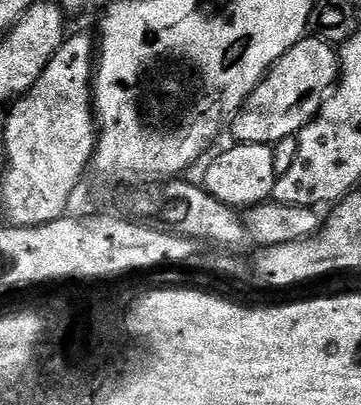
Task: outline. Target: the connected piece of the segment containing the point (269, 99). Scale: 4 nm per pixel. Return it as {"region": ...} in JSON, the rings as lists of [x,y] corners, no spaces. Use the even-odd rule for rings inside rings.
{"region":[[[307,36],[301,38],[287,54],[266,74],[266,78],[258,85],[252,97],[246,99],[246,104],[242,111],[234,117],[230,123],[229,133],[234,133],[233,141],[241,144],[251,142],[252,144],[279,144],[285,138],[293,139],[301,132],[309,122],[314,121],[318,116],[318,110],[321,108],[328,91],[338,81],[338,50],[331,43],[327,42],[321,36]]]}

